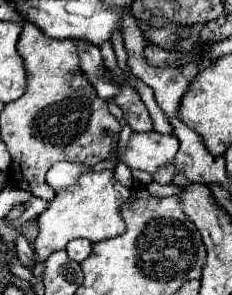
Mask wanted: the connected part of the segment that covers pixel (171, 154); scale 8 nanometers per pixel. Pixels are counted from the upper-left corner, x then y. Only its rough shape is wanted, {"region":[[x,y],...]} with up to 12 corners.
{"region":[[133,132],[123,160],[155,172],[173,162],[179,142],[159,132]]}

